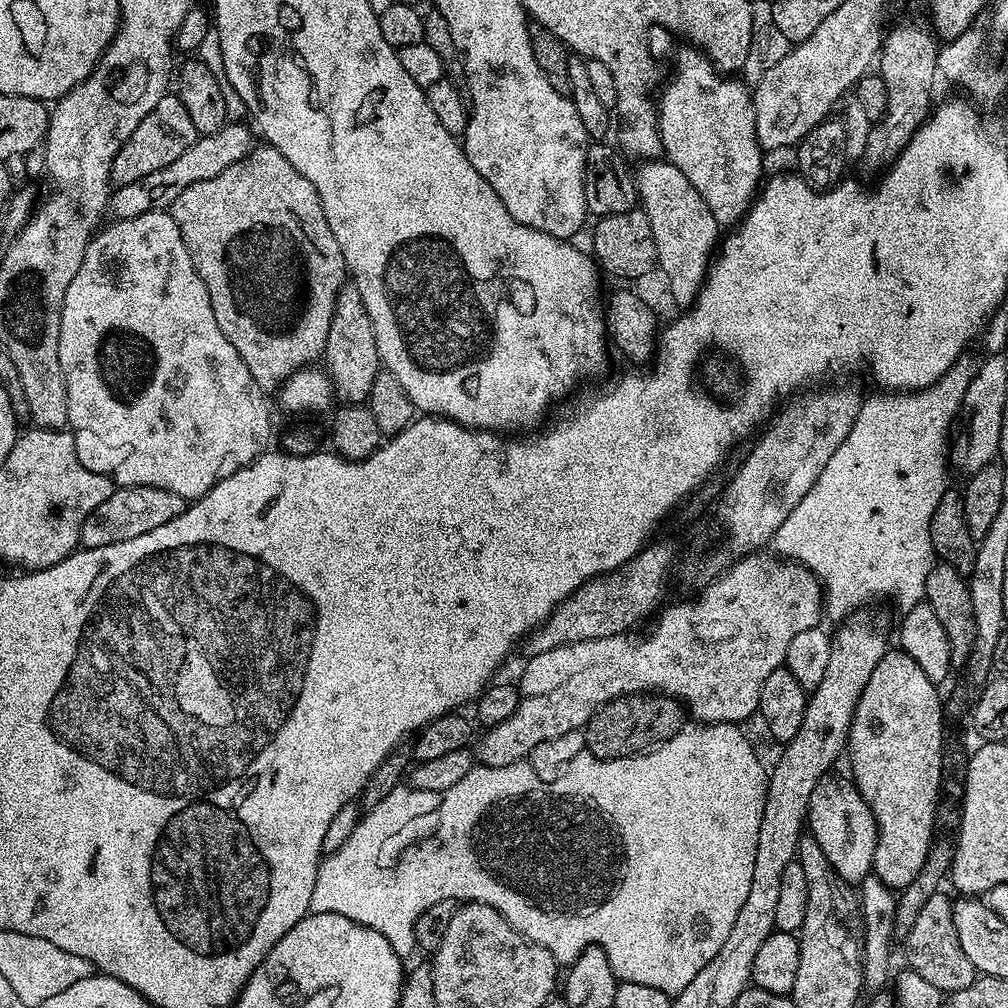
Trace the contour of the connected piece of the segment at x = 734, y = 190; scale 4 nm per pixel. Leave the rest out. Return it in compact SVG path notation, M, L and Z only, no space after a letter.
M720 79L716 80L716 92L712 92L712 96L684 96L684 92L676 96L676 88L672 88L672 92L661 91L658 96L656 124L660 128L663 155L674 166L678 166L682 174L686 174L690 186L702 194L702 202L710 206L710 214L714 214L721 226L732 226L739 221L756 199L762 184L760 171L764 168L765 157L756 140L756 115L752 97L749 85L739 79L733 84L720 84Z

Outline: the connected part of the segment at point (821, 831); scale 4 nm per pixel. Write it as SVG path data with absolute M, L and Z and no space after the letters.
M836 775L823 776L818 786L814 786L810 794L806 828L818 846L822 846L822 854L826 854L830 866L838 870L847 884L856 886L872 872L876 819L855 783L847 775Z

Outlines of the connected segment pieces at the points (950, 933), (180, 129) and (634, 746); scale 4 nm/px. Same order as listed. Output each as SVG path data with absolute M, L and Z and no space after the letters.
M943 891L933 894L927 899L925 906L914 919L914 924L906 933L904 952L908 955L907 967L913 972L922 974L930 986L934 986L942 994L966 990L978 979L974 962L966 958L962 945L958 943L958 933L954 931L953 901L944 897Z
M169 94L162 97L158 106L154 106L154 110L150 110L150 114L146 114L146 118L142 118L142 122L138 122L138 130L134 130L134 134L130 134L130 138L122 146L122 150L118 150L112 163L111 183L119 186L138 182L142 178L146 178L146 174L154 174L154 170L162 170L162 166L170 166L170 162L174 162L182 155L182 150L190 150L190 146L194 146L197 135L198 133L194 130L194 122L190 120L190 113L186 110L186 106L182 106L179 95Z
M663 694L620 696L602 706L583 729L586 751L603 760L639 756L664 740L669 740L686 724L686 709L681 701Z

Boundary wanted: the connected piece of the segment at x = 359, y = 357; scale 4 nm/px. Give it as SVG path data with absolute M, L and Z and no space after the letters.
M351 282L345 283L336 299L322 364L332 380L335 399L344 404L364 404L370 394L370 386L374 386L374 378L382 370L374 326L370 322L370 314L366 314L366 302L362 302L362 294L358 294L356 285Z

